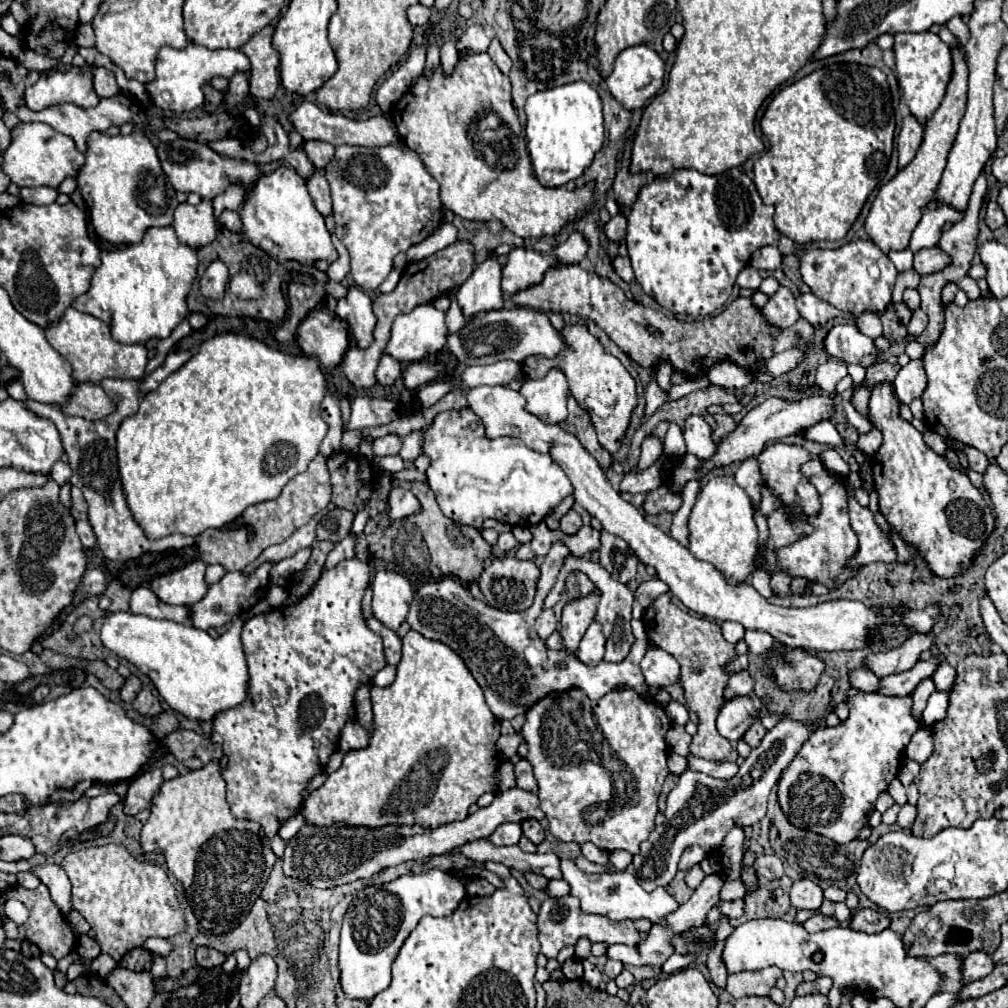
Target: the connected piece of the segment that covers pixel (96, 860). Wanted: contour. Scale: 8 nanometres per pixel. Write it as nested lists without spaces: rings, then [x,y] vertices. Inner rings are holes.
[[[123,844],[83,848],[63,858],[61,868],[71,880],[73,908],[95,930],[101,952],[121,960],[129,950],[143,946],[149,936],[171,938],[187,928],[177,892],[157,862],[135,858]]]

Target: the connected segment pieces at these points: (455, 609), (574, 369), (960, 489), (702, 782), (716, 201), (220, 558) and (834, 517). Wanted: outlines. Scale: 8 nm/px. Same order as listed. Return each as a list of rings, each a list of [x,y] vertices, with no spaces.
[[[553,544],[545,562],[541,564],[541,578],[537,582],[537,594],[533,604],[523,612],[505,612],[487,606],[483,600],[471,596],[471,592],[455,578],[447,576],[439,582],[423,584],[409,606],[407,622],[413,630],[423,634],[425,638],[439,640],[451,646],[467,664],[473,678],[485,692],[485,700],[491,712],[499,720],[511,720],[519,714],[527,714],[537,700],[553,692],[567,692],[573,688],[581,688],[591,700],[603,698],[607,692],[617,688],[619,684],[627,684],[635,692],[647,698],[645,678],[639,670],[639,662],[647,652],[647,634],[642,620],[632,619],[630,624],[635,642],[627,658],[623,662],[605,662],[601,660],[597,666],[587,666],[577,660],[573,652],[565,650],[549,650],[545,642],[537,636],[533,628],[535,614],[541,614],[543,602],[553,588],[561,564],[569,550],[563,544]]]
[[[565,324],[561,330],[561,336],[567,344],[555,358],[545,356],[527,356],[521,364],[523,374],[527,378],[543,378],[551,368],[563,370],[569,382],[571,394],[577,398],[581,406],[585,406],[591,414],[593,426],[597,430],[599,442],[603,448],[607,448],[611,454],[619,450],[619,440],[625,434],[631,412],[637,406],[637,394],[635,394],[635,380],[625,370],[625,366],[611,354],[605,352],[601,342],[587,330],[583,324]]]
[[[877,386],[869,400],[869,418],[873,426],[883,432],[883,444],[871,456],[873,482],[879,496],[879,510],[885,516],[885,520],[891,524],[891,528],[909,546],[917,548],[921,556],[925,556],[929,570],[935,576],[941,576],[941,578],[959,576],[961,572],[965,572],[965,568],[969,568],[969,564],[973,564],[973,556],[981,552],[981,544],[985,544],[985,540],[993,534],[995,518],[983,494],[971,484],[969,476],[957,468],[951,468],[945,456],[935,454],[925,444],[921,432],[897,416],[897,410],[899,410],[899,402],[895,398],[893,386]]]
[[[789,718],[781,720],[767,732],[763,742],[751,750],[751,756],[741,764],[733,780],[715,780],[703,772],[687,768],[679,776],[677,786],[667,796],[665,824],[657,826],[641,844],[641,852],[633,856],[633,868],[641,888],[653,892],[659,886],[667,886],[677,874],[679,856],[687,846],[699,844],[705,850],[715,850],[735,824],[747,828],[759,822],[765,816],[767,798],[781,772],[791,764],[801,746],[821,724],[823,720],[817,720],[813,728],[801,728],[801,724],[793,724]]]
[[[677,168],[677,170],[671,172],[671,176],[655,176],[649,184],[645,184],[645,188],[639,190],[637,200],[631,206],[631,214],[627,216],[627,236],[625,236],[625,240],[627,240],[627,252],[629,252],[629,258],[631,258],[635,280],[643,288],[645,294],[655,298],[661,306],[665,306],[671,312],[681,312],[681,314],[689,314],[689,316],[709,316],[715,310],[723,308],[723,304],[727,302],[727,298],[729,298],[729,294],[733,290],[737,274],[745,268],[745,264],[749,262],[751,254],[757,248],[777,246],[779,244],[779,232],[777,232],[775,224],[773,224],[773,214],[775,214],[775,208],[773,206],[765,206],[761,202],[761,196],[759,196],[753,180],[747,174],[743,174],[741,168],[731,168],[725,174],[717,174],[717,176],[707,176],[707,174],[701,174],[697,170]]]
[[[317,454],[303,474],[297,474],[285,484],[279,498],[249,506],[241,514],[237,526],[205,530],[199,536],[201,542],[197,544],[199,558],[205,564],[221,564],[227,572],[243,570],[267,546],[283,542],[293,530],[297,530],[299,526],[305,526],[319,510],[323,510],[329,504],[329,500],[331,500],[331,484],[329,484],[329,472],[327,472],[327,458]]]
[[[815,456],[811,462],[803,466],[803,474],[815,484],[819,496],[821,496],[821,514],[815,516],[811,522],[815,526],[815,532],[811,536],[799,538],[795,544],[777,550],[777,560],[781,564],[781,572],[771,576],[771,588],[777,596],[789,594],[789,576],[801,576],[809,578],[811,582],[827,584],[829,588],[835,588],[843,584],[847,578],[853,576],[851,570],[845,568],[845,562],[855,554],[857,550],[857,536],[851,530],[849,514],[847,514],[847,496],[845,496],[845,480],[839,476],[831,476],[821,460]]]

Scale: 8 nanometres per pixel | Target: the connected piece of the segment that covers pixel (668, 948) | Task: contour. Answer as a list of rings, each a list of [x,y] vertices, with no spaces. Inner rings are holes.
[[[709,874],[705,876],[705,880],[701,882],[701,886],[697,890],[693,890],[693,896],[689,898],[689,902],[681,904],[675,912],[671,912],[669,916],[661,918],[657,924],[651,926],[651,930],[647,932],[647,938],[641,940],[637,946],[625,946],[625,944],[613,944],[607,950],[607,958],[611,960],[619,960],[623,964],[633,964],[633,966],[663,966],[665,960],[675,952],[673,940],[677,936],[681,936],[683,932],[687,932],[689,928],[697,928],[701,924],[705,924],[705,916],[707,912],[719,902],[719,890],[723,886],[723,878],[717,874]]]

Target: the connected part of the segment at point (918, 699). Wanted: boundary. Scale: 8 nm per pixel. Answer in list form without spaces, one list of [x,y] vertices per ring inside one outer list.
[[[925,678],[917,688],[915,688],[915,692],[911,694],[911,698],[913,698],[913,716],[921,722],[921,712],[923,712],[923,708],[925,708],[925,704],[927,704],[927,700],[929,700],[929,696],[935,692],[935,684],[933,684],[933,680],[931,678]]]

